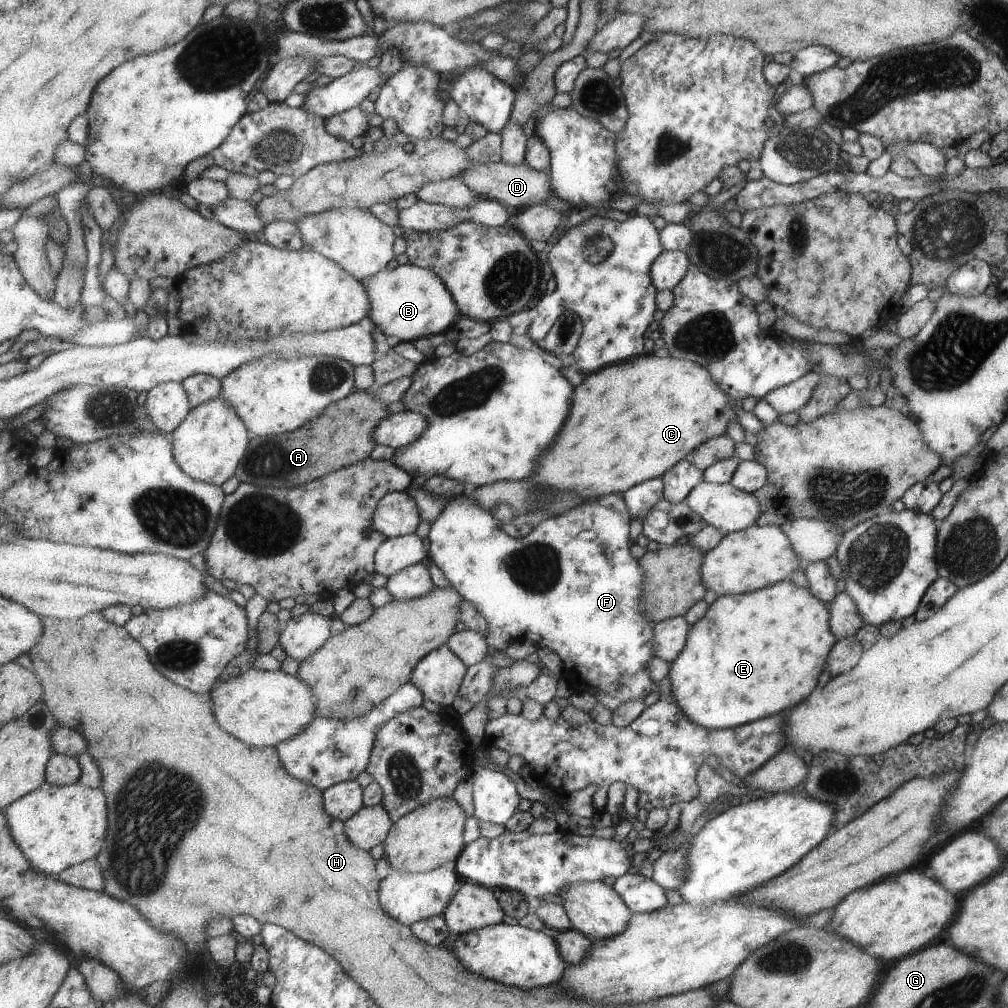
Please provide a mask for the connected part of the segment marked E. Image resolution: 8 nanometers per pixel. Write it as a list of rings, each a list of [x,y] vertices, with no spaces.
[[[786,579],[749,593],[719,596],[712,604],[709,604],[705,614],[693,625],[690,625],[685,647],[668,668],[672,693],[671,700],[673,700],[678,709],[682,710],[682,714],[692,724],[708,730],[738,727],[756,719],[779,714],[785,708],[793,708],[799,700],[803,700],[815,688],[817,676],[821,674],[823,664],[825,664],[825,656],[829,655],[831,648],[837,643],[835,636],[829,631],[828,621],[828,606],[818,600],[808,589],[800,588]]]

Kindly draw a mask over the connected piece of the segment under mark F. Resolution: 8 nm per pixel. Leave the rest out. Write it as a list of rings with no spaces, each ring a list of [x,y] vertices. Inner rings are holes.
[[[612,493],[595,500],[587,499],[578,507],[566,511],[563,515],[552,516],[550,519],[540,522],[524,538],[507,536],[497,526],[497,523],[498,520],[493,518],[493,514],[489,510],[483,509],[471,497],[462,495],[452,501],[449,500],[442,515],[432,523],[429,534],[429,560],[445,572],[445,575],[452,583],[452,587],[463,596],[463,599],[472,603],[487,618],[489,624],[488,633],[485,635],[487,643],[496,650],[505,650],[507,648],[506,642],[510,636],[515,642],[530,640],[536,643],[539,648],[548,647],[555,651],[563,661],[562,675],[569,684],[570,689],[579,693],[586,692],[594,695],[596,700],[605,705],[611,712],[626,703],[627,700],[645,699],[645,694],[651,688],[651,680],[647,676],[645,662],[649,658],[655,657],[656,652],[653,640],[654,624],[642,616],[642,588],[645,586],[645,578],[643,578],[638,560],[633,560],[631,554],[629,554],[629,544],[631,544],[629,542],[629,510],[627,509],[624,494]]]

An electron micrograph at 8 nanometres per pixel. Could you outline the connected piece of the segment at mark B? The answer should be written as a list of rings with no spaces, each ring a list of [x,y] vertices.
[[[408,263],[394,270],[384,269],[362,281],[370,297],[368,317],[391,341],[414,341],[445,334],[463,317],[454,294],[435,272]]]

